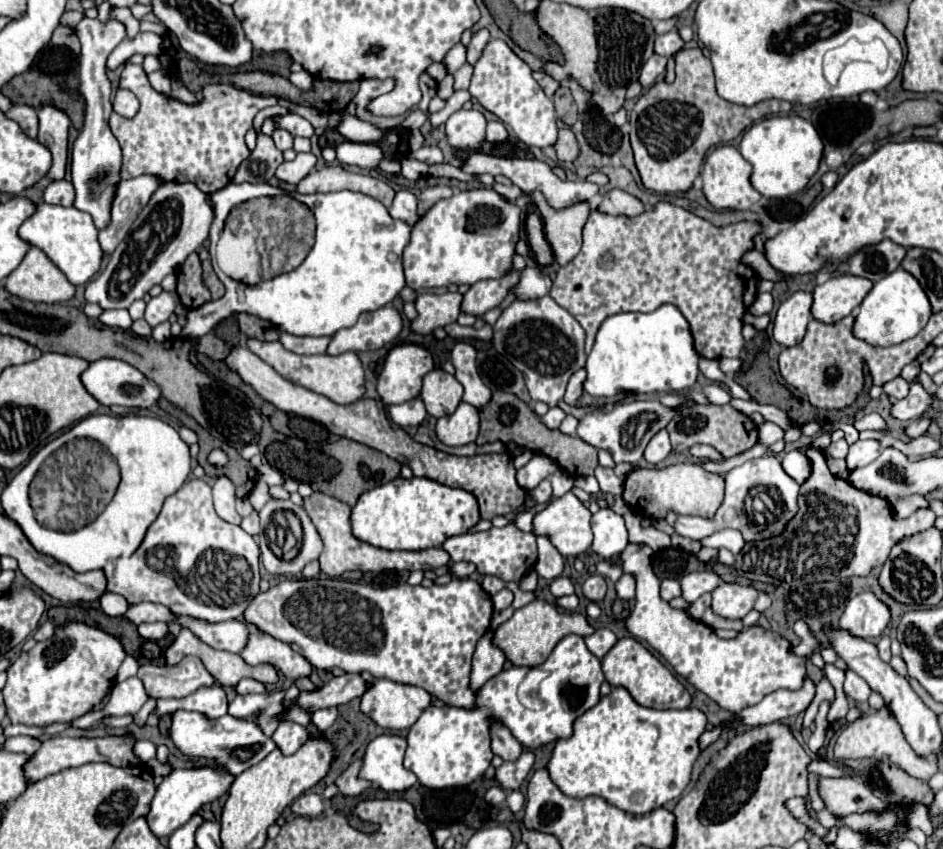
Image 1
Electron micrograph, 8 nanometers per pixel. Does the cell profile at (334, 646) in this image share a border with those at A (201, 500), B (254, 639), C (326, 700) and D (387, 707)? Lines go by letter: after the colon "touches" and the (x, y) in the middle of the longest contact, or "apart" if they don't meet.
A: touches (249, 603)
B: touches (284, 642)
C: touches (355, 673)
D: touches (404, 683)

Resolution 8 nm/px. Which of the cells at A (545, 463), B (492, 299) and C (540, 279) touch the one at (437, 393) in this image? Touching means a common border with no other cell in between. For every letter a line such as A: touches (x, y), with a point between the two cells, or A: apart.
A: apart
B: apart
C: apart

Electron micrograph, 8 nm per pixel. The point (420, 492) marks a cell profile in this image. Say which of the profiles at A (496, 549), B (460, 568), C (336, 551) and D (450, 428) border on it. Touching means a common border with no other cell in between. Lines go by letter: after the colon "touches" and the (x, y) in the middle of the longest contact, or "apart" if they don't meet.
A: touches (454, 536)
B: apart
C: touches (383, 548)
D: apart

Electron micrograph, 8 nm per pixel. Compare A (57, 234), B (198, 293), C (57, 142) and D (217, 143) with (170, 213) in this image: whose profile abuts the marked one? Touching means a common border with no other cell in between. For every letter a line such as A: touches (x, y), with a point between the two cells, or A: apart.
A: touches (98, 272)
B: touches (183, 262)
C: apart
D: touches (189, 182)

